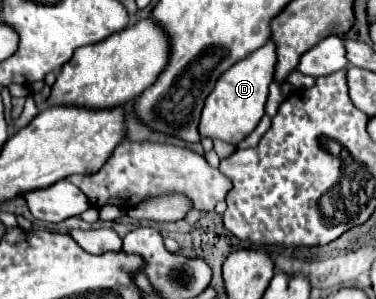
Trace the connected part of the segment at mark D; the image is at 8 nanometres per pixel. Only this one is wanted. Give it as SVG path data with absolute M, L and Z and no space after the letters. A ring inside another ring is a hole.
M268 42L262 48L254 50L250 56L246 56L244 60L236 62L232 68L228 68L204 102L200 118L200 136L212 140L218 138L232 146L242 142L256 128L258 120L264 116L268 86L274 78L274 64L276 64L274 44Z

